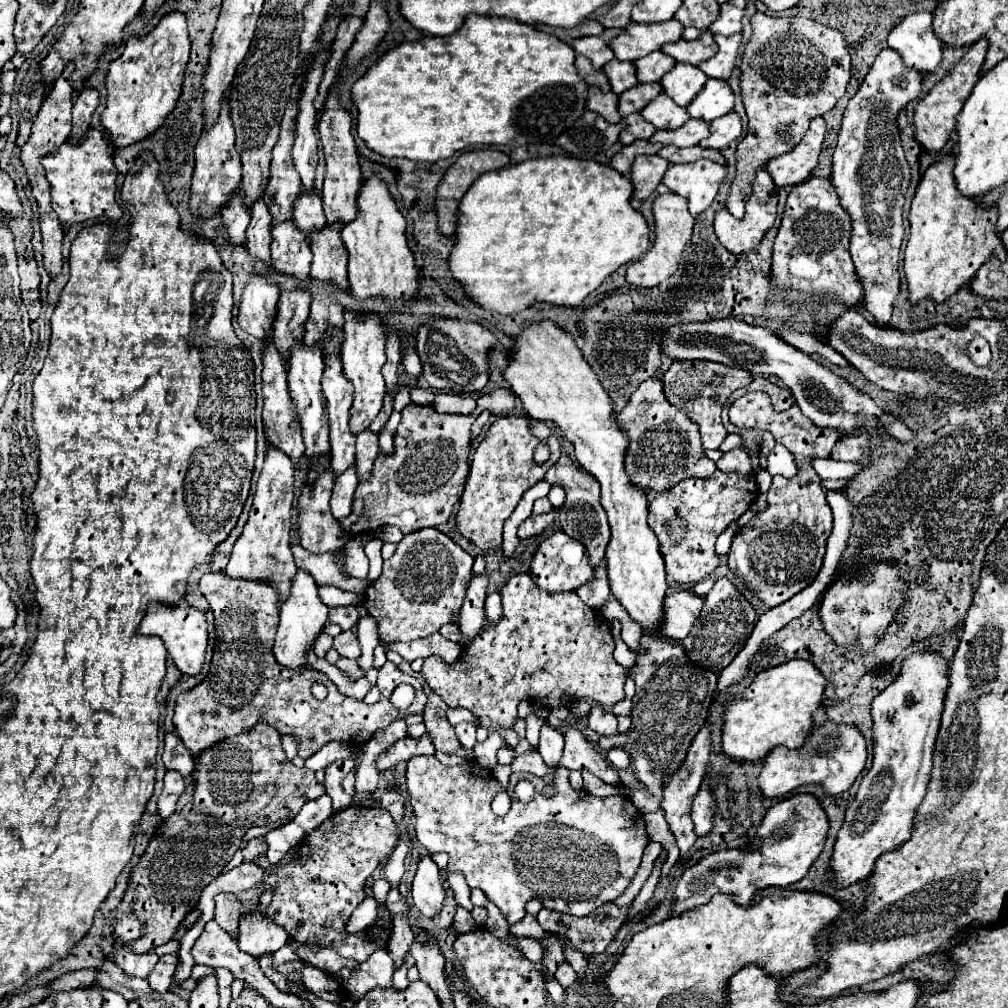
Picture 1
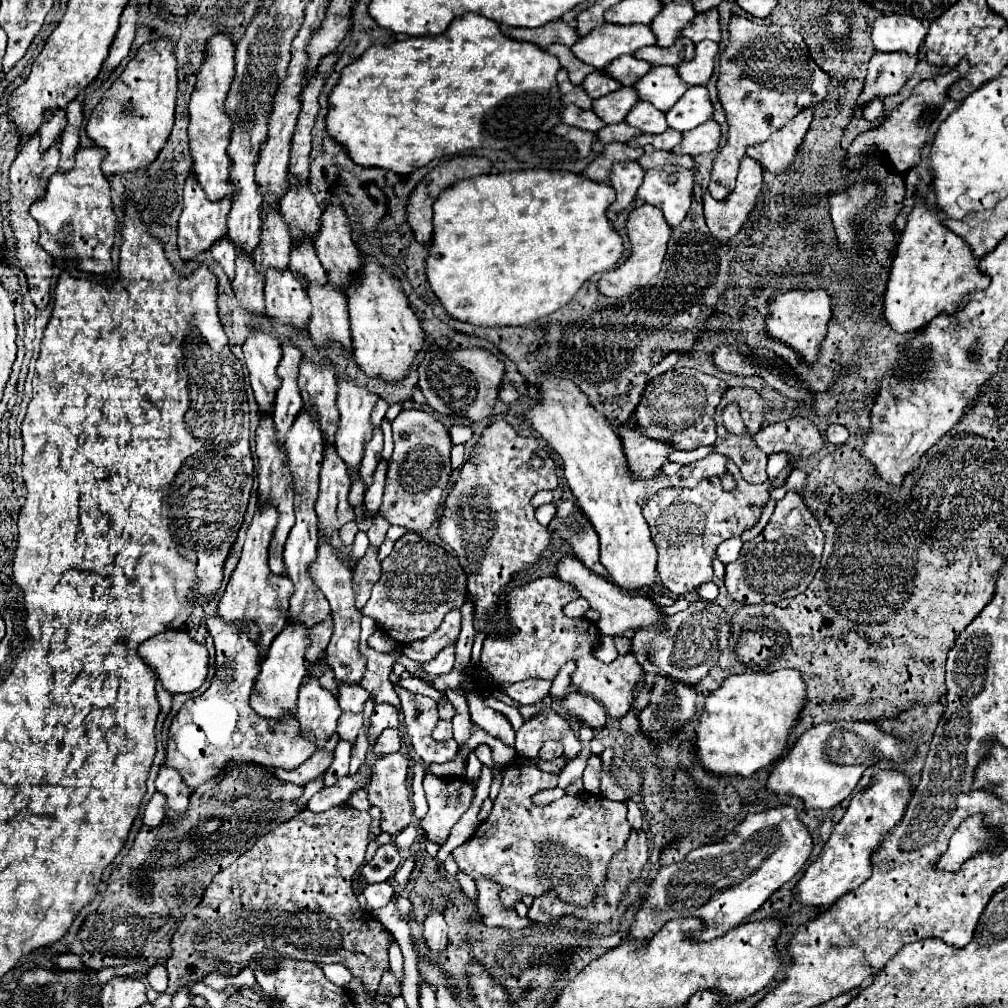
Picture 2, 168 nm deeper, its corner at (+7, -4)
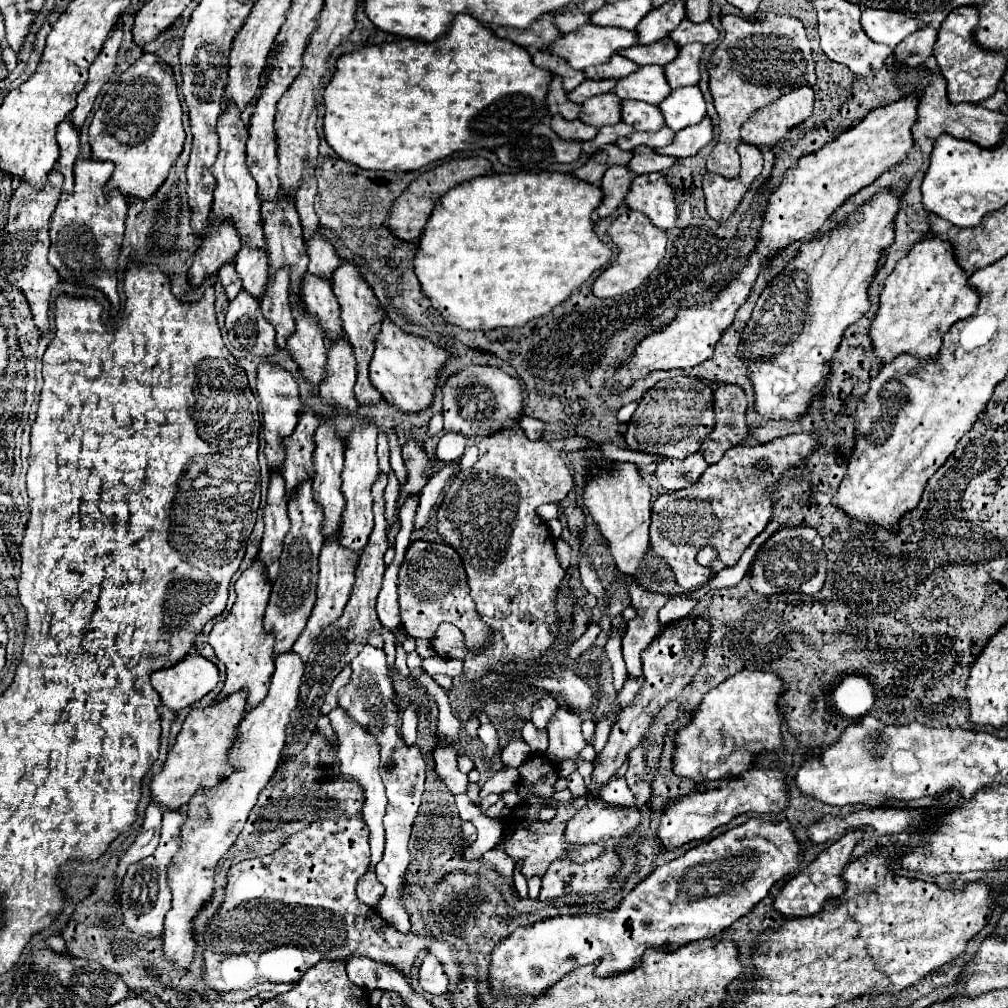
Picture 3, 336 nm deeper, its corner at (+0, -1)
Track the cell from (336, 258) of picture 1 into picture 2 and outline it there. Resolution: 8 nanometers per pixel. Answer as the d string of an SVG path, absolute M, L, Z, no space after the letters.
M311 283L307 293L313 303L313 313L309 321L309 333L313 337L313 343L319 347L325 345L329 339L335 339L345 351L351 351L349 315L343 287L335 287L331 283Z

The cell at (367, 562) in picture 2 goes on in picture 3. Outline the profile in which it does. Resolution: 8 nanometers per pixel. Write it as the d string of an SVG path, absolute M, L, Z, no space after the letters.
M380 474L378 482L372 488L372 498L374 498L374 530L372 530L368 546L364 548L364 556L360 558L362 564L356 570L356 582L354 582L354 588L352 588L352 596L348 600L348 606L344 608L344 614L338 618L338 622L334 622L330 628L326 628L318 636L318 640L314 644L314 650L312 650L310 660L306 664L306 672L302 676L298 706L292 712L292 716L290 716L292 720L290 720L290 724L286 728L286 746L282 750L282 760L284 758L294 760L306 748L306 744L310 742L310 736L314 734L316 722L320 718L320 706L324 704L324 696L330 690L330 686L334 682L334 676L338 676L338 672L344 668L344 664L348 664L356 656L356 652L362 648L362 642L366 642L370 628L378 630L378 633L383 637L383 650L386 654L389 676L393 676L392 668L396 657L395 636L391 630L384 628L380 624L380 620L376 616L376 608L374 608L378 592L382 588L382 576L384 576L384 570L386 570L384 554L388 550L388 540L386 540L386 526L388 526L388 522L386 522L386 516L384 516L384 488L386 488L386 476Z

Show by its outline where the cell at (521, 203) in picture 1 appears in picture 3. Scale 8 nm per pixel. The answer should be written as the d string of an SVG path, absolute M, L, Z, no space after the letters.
M558 172L490 174L450 188L436 202L414 256L414 274L424 296L448 324L464 330L514 328L550 314L592 272L608 266L612 260L612 250L598 240L592 228L590 216L600 200L602 192L598 186Z

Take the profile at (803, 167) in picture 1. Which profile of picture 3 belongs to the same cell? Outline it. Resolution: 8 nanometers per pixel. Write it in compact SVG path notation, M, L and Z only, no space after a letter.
M810 86L794 88L780 96L776 102L752 112L742 124L740 136L744 142L754 146L776 146L784 136L812 114L814 92Z

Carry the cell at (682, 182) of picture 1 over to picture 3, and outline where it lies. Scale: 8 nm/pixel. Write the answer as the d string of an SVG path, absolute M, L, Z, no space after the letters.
M660 172L636 176L630 184L630 192L624 198L624 204L630 210L646 214L660 230L668 230L676 224L674 190L666 184L666 180L662 180Z

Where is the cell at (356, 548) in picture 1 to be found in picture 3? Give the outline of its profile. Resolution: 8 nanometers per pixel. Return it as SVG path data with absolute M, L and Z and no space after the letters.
M362 424L352 432L350 442L346 446L346 462L342 472L342 494L346 498L346 510L344 510L344 524L340 530L342 532L340 544L356 554L362 554L374 526L374 514L372 514L374 502L372 502L370 490L380 476L378 458L376 458L376 436L378 436L378 430L374 424Z

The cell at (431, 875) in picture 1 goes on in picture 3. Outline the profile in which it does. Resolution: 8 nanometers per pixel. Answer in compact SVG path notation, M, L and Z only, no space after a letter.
M426 956L420 966L420 988L432 996L442 996L448 992L448 976L442 970L442 964L434 956Z

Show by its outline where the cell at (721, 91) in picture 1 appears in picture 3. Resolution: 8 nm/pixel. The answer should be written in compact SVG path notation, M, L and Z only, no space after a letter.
M686 86L672 90L666 100L658 104L664 124L674 132L698 124L706 116L706 102L698 86Z

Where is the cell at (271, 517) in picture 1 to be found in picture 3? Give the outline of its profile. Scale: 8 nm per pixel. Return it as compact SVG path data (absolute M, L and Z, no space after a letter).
M258 560L240 576L236 582L236 602L232 606L232 612L228 618L220 620L214 624L208 644L214 648L216 658L224 662L226 666L226 680L220 696L216 696L214 702L224 700L226 696L246 690L246 712L250 712L254 706L258 706L268 692L270 686L270 676L274 672L274 656L272 656L272 646L274 646L274 636L264 634L262 628L262 618L266 612L266 604L270 598L272 584L266 584L266 578L262 576L262 568L258 568Z

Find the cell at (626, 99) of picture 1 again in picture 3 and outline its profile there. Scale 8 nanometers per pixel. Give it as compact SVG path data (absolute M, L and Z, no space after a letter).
M610 94L594 96L582 104L582 110L578 114L578 120L596 128L618 124L620 122L620 98Z

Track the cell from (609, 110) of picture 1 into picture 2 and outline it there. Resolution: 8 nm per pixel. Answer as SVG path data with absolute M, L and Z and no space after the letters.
M565 105L565 109L561 111L561 121L573 127L579 127L583 131L599 131L605 127L605 123L595 115L593 109L579 109L577 105Z

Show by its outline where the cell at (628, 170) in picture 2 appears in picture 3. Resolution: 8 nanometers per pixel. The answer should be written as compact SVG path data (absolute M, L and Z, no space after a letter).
M614 166L614 168L608 168L606 174L604 174L604 182L602 182L602 192L604 192L604 198L600 202L600 206L596 208L596 214L600 218L606 218L610 216L616 208L622 206L624 202L624 196L628 192L628 186L630 186L630 170L626 166Z

